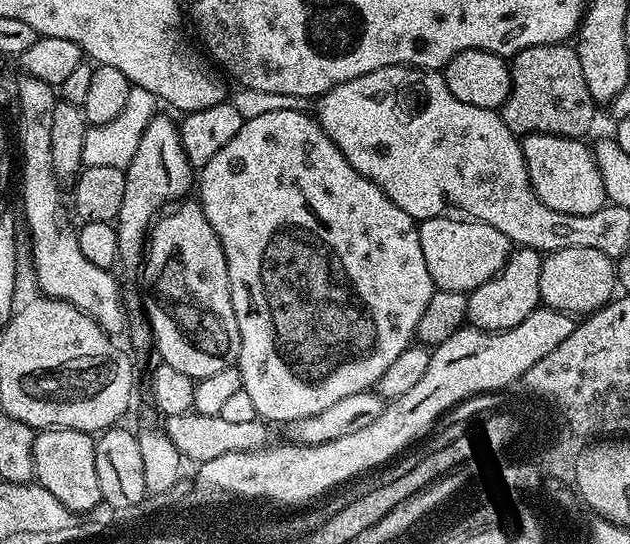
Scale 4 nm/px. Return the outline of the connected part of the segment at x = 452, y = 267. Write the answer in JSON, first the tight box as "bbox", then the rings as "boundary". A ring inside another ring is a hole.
{"bbox":[419,215,511,295],"boundary":[[[442,215],[420,222],[419,243],[423,247],[423,259],[427,259],[427,271],[431,271],[434,286],[468,295],[505,266],[511,243],[503,231],[495,231],[495,227],[487,223],[472,219],[452,221],[451,218]]]}

